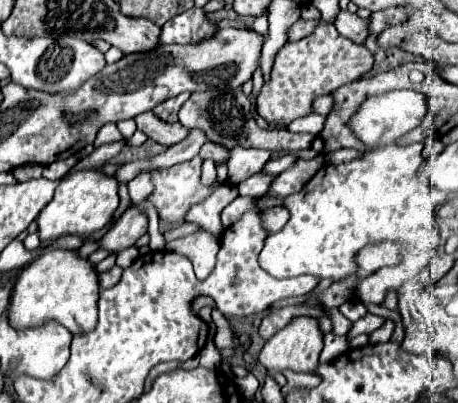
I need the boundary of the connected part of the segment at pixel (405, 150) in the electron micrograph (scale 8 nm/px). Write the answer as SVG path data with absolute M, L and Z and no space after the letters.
M391 90L385 94L367 96L357 112L349 118L349 130L365 144L365 150L361 150L361 156L351 162L341 164L325 164L319 168L313 178L303 186L301 192L291 194L287 198L273 198L271 200L258 200L257 208L266 210L274 203L282 203L289 212L289 222L273 236L267 236L265 246L259 254L259 266L271 274L273 278L293 278L293 276L315 276L319 280L331 280L341 282L349 276L357 276L359 266L355 262L355 256L359 250L363 250L367 244L379 244L379 242L397 242L403 246L401 262L397 266L385 266L381 270L375 270L375 274L369 274L365 278L357 280L357 286L353 288L355 299L371 304L381 304L389 290L399 290L409 278L417 276L433 258L437 258L439 252L439 240L441 234L437 230L435 222L435 202L429 198L429 190L419 190L419 178L417 168L423 162L423 144L409 144L399 146L397 140L407 134L409 130L417 128L425 116L425 96L415 90Z

